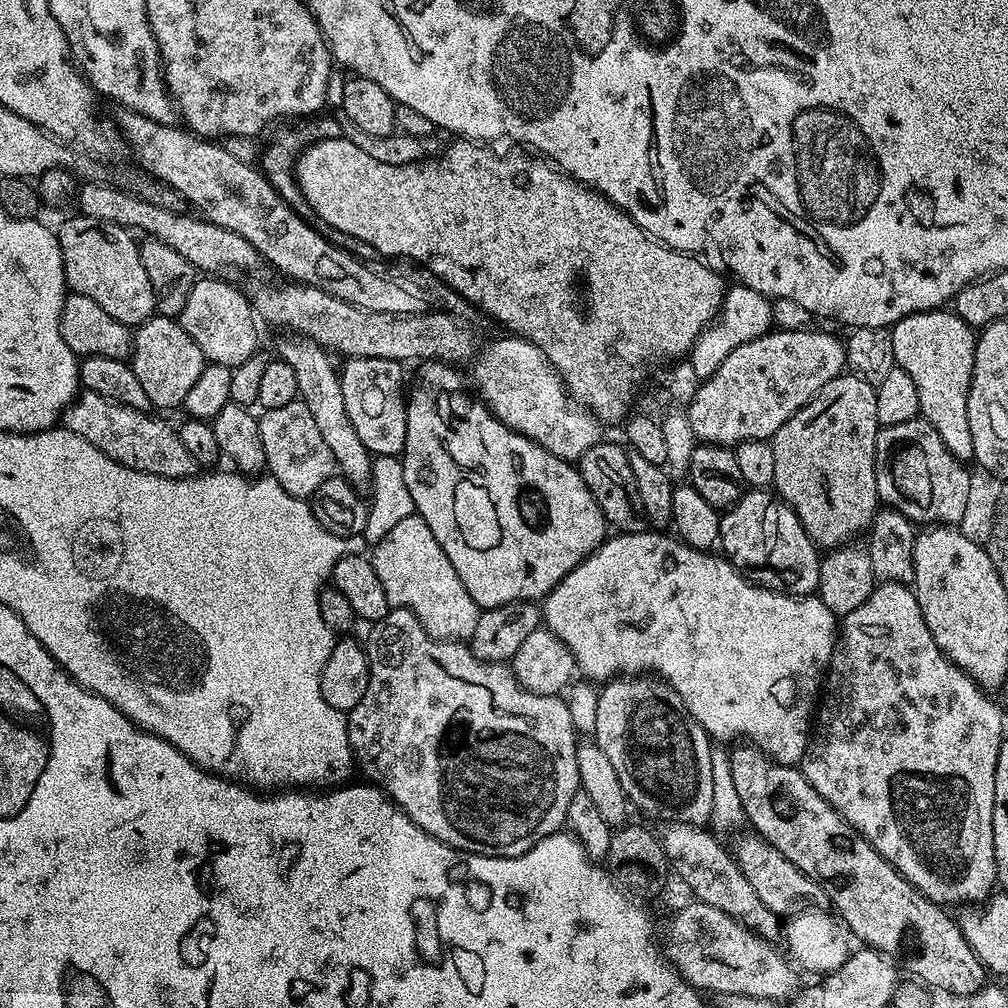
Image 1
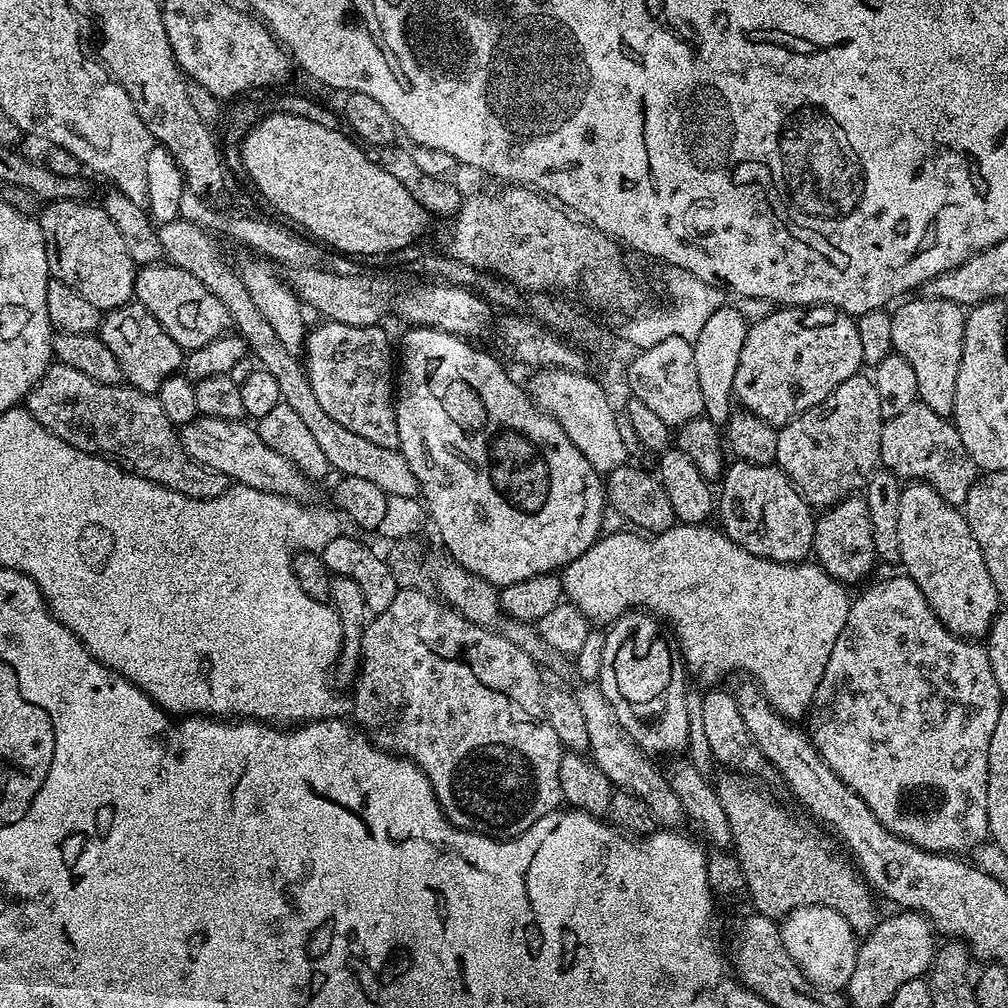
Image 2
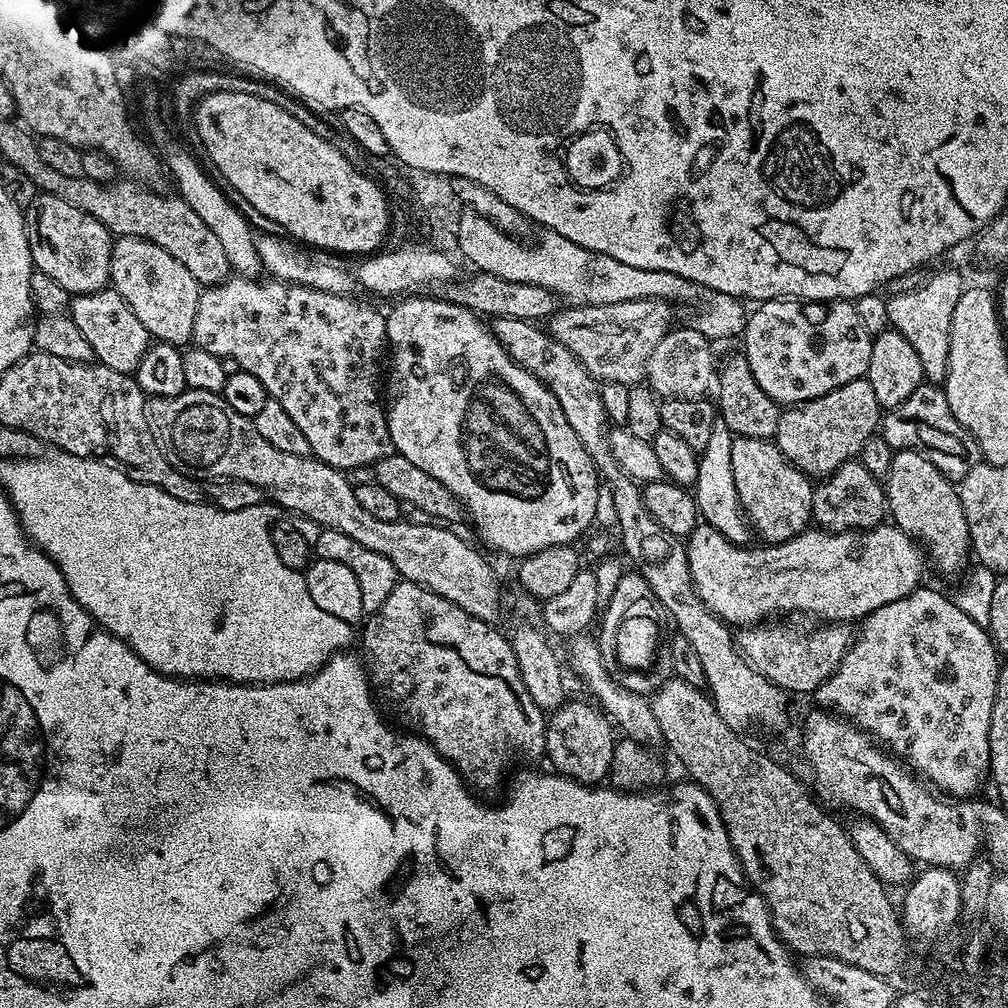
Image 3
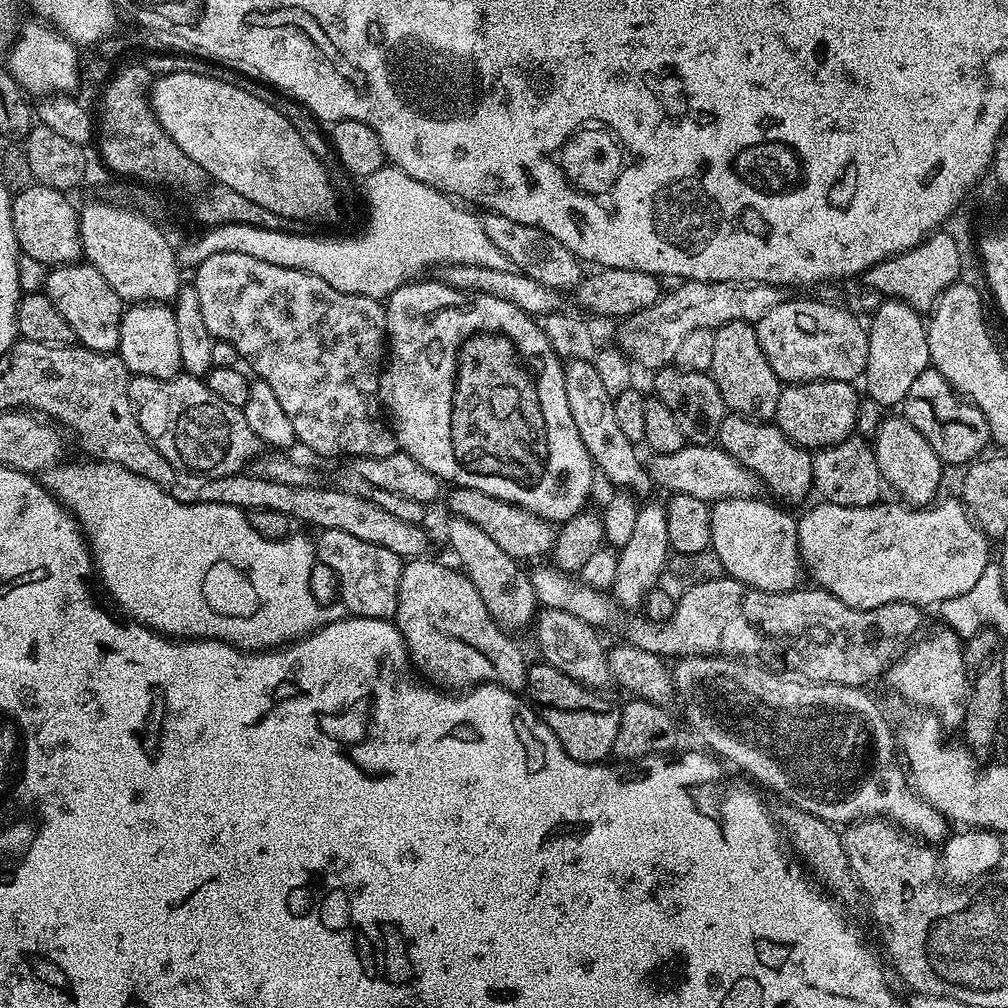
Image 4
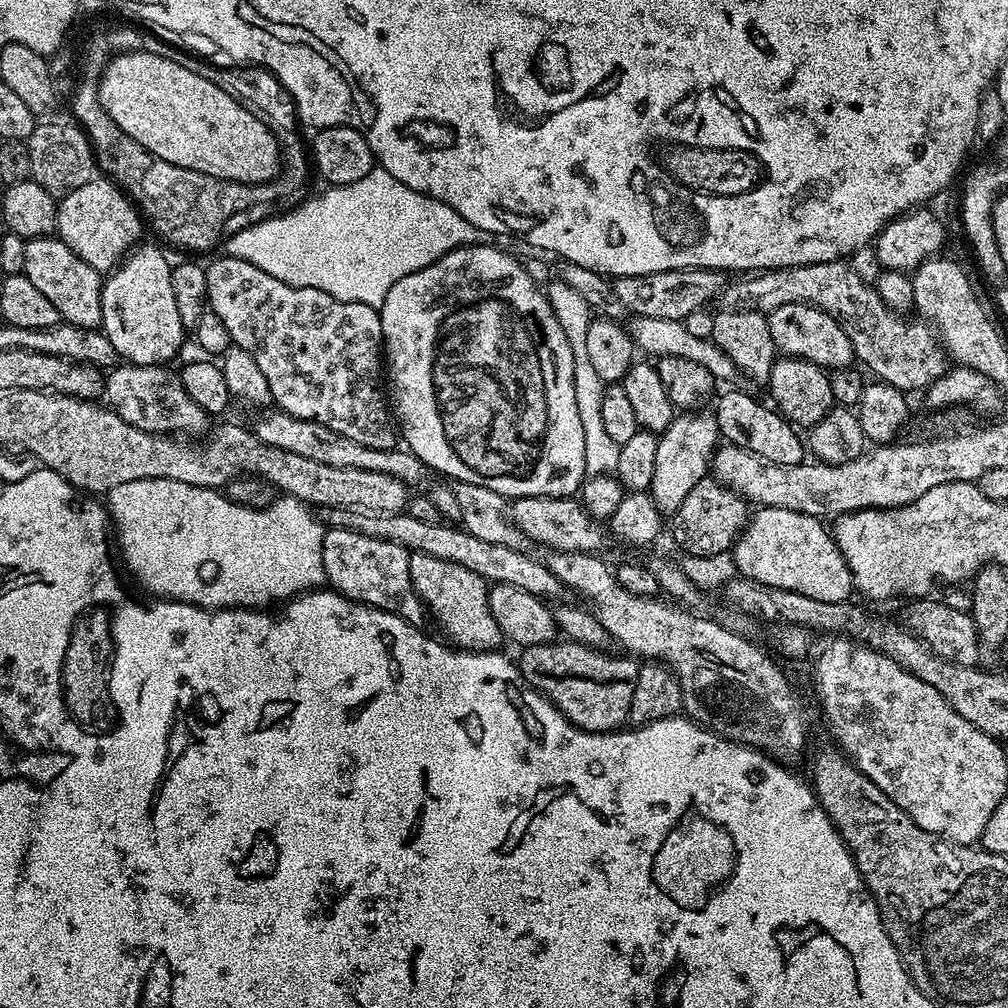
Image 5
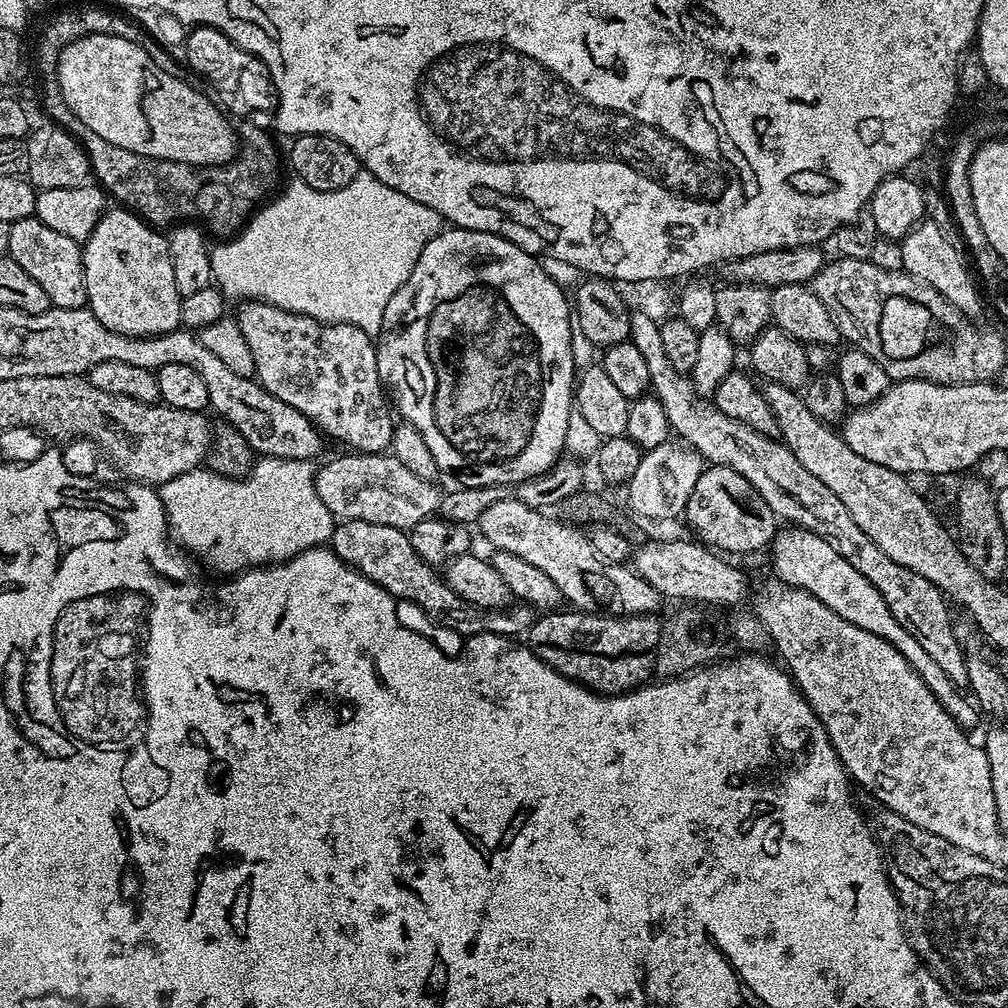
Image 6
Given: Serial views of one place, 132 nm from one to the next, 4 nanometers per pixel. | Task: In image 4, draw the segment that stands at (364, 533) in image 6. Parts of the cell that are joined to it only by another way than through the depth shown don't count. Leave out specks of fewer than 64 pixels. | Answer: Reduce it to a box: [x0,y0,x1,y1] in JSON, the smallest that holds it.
[315,530,405,620]

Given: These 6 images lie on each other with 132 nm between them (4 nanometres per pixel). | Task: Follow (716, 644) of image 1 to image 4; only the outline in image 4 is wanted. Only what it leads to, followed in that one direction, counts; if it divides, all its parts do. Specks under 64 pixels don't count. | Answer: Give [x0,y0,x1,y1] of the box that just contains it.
[797,499,990,610]

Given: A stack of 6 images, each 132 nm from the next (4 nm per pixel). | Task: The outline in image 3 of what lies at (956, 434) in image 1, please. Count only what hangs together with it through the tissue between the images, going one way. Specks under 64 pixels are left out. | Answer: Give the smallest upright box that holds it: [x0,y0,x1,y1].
[887,268,966,385]

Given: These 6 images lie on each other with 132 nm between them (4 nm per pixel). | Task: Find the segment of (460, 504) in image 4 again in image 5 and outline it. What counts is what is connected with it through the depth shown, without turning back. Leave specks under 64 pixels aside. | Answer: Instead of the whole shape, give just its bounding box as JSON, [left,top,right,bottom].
[510,496,604,553]

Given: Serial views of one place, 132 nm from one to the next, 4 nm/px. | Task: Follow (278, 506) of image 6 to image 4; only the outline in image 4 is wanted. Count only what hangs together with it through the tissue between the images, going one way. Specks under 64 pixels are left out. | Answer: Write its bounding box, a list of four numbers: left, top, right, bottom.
[42,462,345,650]

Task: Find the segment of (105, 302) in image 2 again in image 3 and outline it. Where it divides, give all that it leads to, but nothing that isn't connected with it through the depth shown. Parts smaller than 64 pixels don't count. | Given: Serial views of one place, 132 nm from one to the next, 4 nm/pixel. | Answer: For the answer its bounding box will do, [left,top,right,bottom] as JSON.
[28,194,114,296]

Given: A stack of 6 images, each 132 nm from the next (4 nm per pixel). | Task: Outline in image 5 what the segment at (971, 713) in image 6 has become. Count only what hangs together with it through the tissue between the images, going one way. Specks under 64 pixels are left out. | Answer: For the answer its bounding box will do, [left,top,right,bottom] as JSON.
[732,507,853,602]

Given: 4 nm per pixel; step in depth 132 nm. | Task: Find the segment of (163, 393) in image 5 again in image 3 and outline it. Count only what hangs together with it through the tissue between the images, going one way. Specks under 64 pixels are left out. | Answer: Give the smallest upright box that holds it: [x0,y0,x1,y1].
[146,387,500,622]

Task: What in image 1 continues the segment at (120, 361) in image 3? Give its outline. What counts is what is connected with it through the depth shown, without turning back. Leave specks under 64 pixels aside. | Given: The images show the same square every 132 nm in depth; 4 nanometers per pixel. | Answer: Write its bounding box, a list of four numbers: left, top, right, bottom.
[130,314,206,410]

